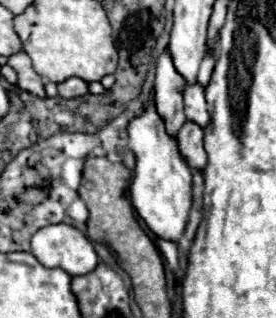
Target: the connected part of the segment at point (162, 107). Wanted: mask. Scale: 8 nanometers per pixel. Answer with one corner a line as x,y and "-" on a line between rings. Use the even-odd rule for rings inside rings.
169,48
157,60
155,72
155,104
157,112
163,116
169,134
177,134
181,124
185,122
183,114
183,88
185,78
173,68
173,58
169,56

